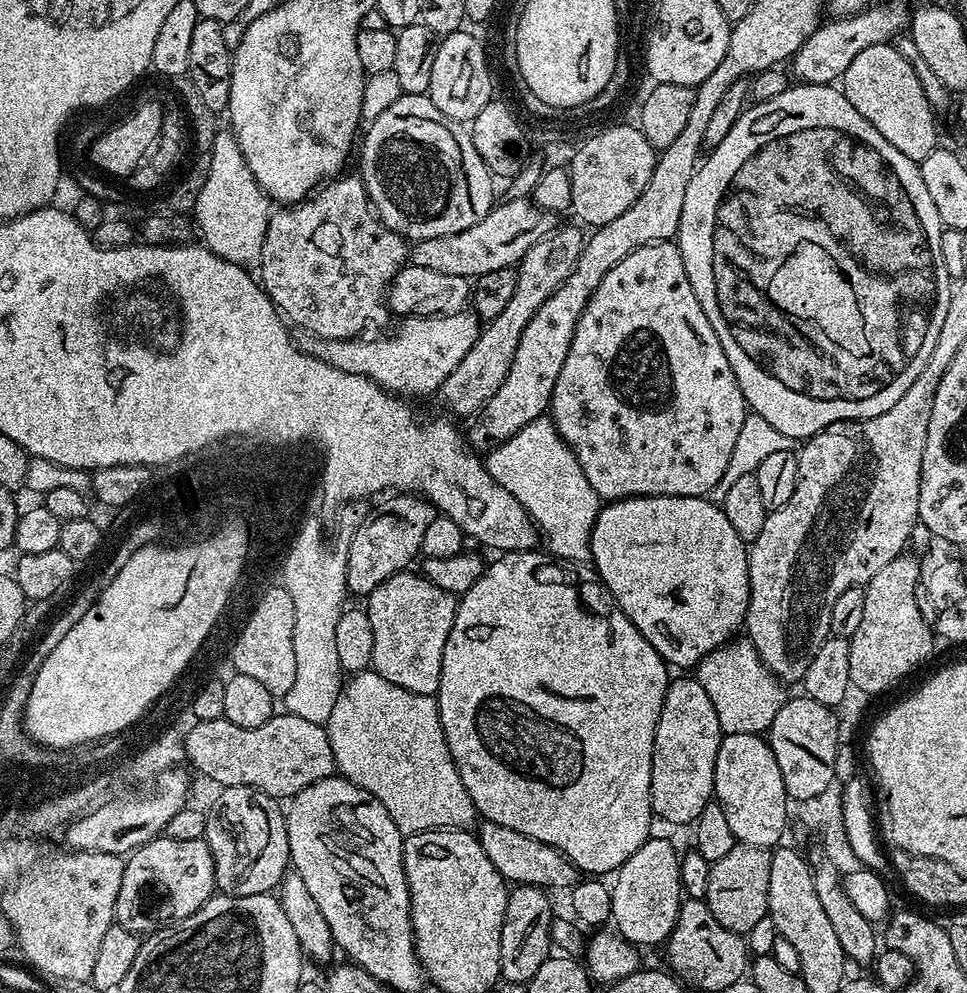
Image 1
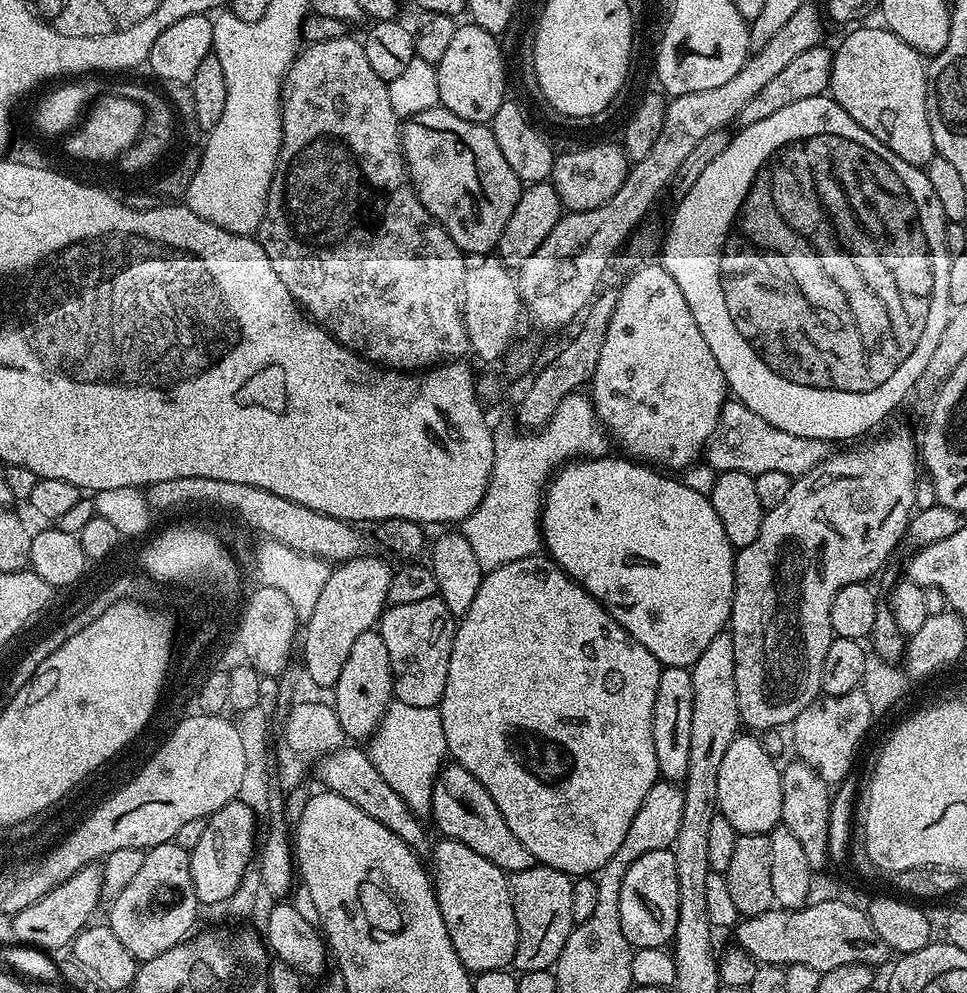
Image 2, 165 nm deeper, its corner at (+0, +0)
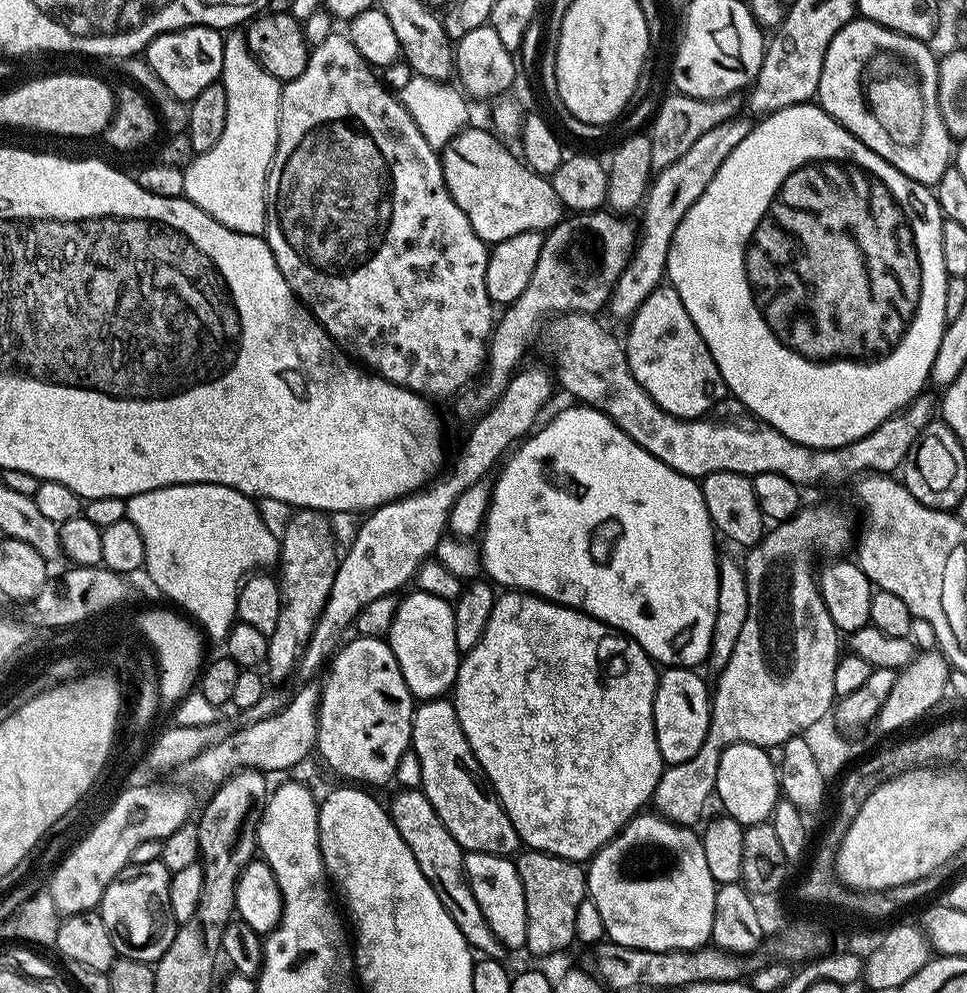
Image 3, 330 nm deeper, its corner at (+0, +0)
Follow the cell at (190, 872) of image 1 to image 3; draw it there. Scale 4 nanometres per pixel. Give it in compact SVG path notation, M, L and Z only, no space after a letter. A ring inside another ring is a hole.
M158 859L129 864L106 886L98 911L102 922L106 922L106 930L110 930L110 942L114 942L117 957L136 959L152 966L170 949L178 927L170 910L171 881L172 873Z

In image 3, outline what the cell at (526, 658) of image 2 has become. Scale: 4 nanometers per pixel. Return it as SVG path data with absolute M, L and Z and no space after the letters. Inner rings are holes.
M504 590L497 595L482 638L478 638L471 650L463 653L450 699L458 714L458 722L462 722L462 734L466 734L466 742L470 742L474 758L478 758L485 778L496 793L496 799L500 801L514 830L520 835L521 845L527 846L533 852L545 852L558 858L587 862L638 815L643 809L640 807L647 800L649 803L655 797L660 776L666 767L658 750L658 738L652 717L657 679L657 665L646 654L646 650L638 646L638 642L634 642L622 632L617 632L610 625L595 620L593 616L588 616L576 608L567 608L565 604L544 600L533 592Z

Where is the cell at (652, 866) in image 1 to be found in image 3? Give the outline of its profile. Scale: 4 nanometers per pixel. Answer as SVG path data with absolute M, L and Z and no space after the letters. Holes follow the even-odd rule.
M638 814L586 864L586 892L602 914L604 931L613 944L638 950L689 952L703 948L712 939L714 898L718 887L710 878L701 833L695 827L676 824L659 814Z

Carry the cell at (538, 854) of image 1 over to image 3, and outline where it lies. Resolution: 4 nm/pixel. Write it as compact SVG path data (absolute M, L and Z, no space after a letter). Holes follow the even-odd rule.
M451 699L426 700L415 705L410 751L422 766L420 791L430 798L430 806L442 818L442 826L454 834L454 842L460 848L465 852L507 857L521 851L520 835L496 799L478 758L474 758L474 750L470 750L470 742L462 734L462 722L458 722Z

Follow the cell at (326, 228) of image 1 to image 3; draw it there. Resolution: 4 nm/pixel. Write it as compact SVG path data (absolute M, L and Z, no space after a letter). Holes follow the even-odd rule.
M330 35L320 45L313 47L308 54L306 70L302 70L298 78L287 81L280 89L278 146L272 159L272 169L268 171L266 239L274 254L274 262L278 262L278 270L282 270L282 278L286 278L292 287L292 293L341 349L359 361L365 369L381 376L383 380L429 398L451 397L469 387L481 375L488 358L488 342L492 339L494 327L494 305L486 290L489 245L478 238L478 234L474 234L470 218L466 218L458 202L454 202L440 165L440 152L432 148L430 142L426 142L422 130L414 126L414 118L410 118L408 111L389 91L372 65L366 62L366 58L354 50L347 35Z

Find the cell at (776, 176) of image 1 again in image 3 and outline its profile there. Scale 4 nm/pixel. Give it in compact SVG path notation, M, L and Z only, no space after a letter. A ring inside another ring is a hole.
M809 102L807 104L799 104L798 106L790 106L786 110L767 113L761 120L764 120L761 124L753 123L749 127L746 138L742 138L742 142L738 142L738 146L734 146L734 150L730 153L730 158L726 158L726 162L722 162L722 166L718 166L718 174L714 174L710 186L706 186L706 190L702 190L702 198L698 198L698 202L694 202L694 206L690 206L686 218L678 226L678 230L670 242L666 280L674 290L678 290L678 298L682 298L682 306L686 306L686 314L690 314L690 319L694 321L694 326L698 326L698 334L702 334L702 342L706 342L706 346L710 346L710 354L714 354L714 362L718 362L718 370L724 379L725 389L731 395L733 392L760 419L757 421L761 425L772 428L775 432L781 432L786 438L798 442L802 446L810 446L811 448L837 448L838 446L846 446L850 442L858 442L858 438L866 438L866 434L870 434L870 430L882 426L882 422L886 422L886 418L890 418L895 412L900 412L907 404L912 403L917 396L921 395L925 391L924 384L927 385L929 383L928 375L934 366L934 358L938 358L938 345L942 342L944 325L949 323L946 318L946 286L948 285L949 275L946 265L942 263L942 226L945 221L944 214L940 210L939 202L936 201L935 191L929 185L914 182L914 178L906 178L906 174L902 174L902 170L890 166L890 162L886 162L886 158L874 154L874 150L870 150L870 146L858 142L858 138L854 138L854 134L850 134L837 120L830 118L830 114L822 111L819 103ZM774 170L776 170L776 182L780 182L780 184L776 184L776 192L772 192L772 196L768 196L768 204L764 204L764 212L760 212L760 220L756 220L756 224L752 224L752 232L748 232L748 240L744 240L744 274L742 274L740 262L734 268L726 268L726 206L730 206L728 214L732 210L736 212L736 200L734 198L736 196L740 198L740 192L748 192L748 190L742 190L740 186L732 186L732 184L760 184L760 180L770 182L770 172L774 172ZM744 284L748 284L748 296L752 296L752 308L746 306L740 300L740 296L746 294L744 292L746 290Z

